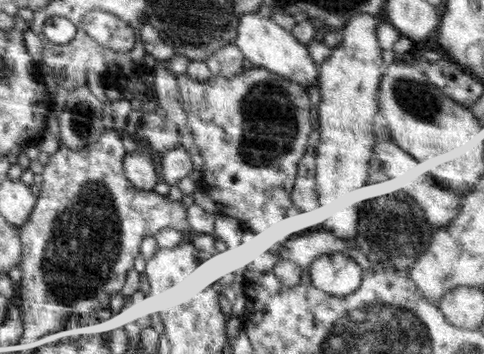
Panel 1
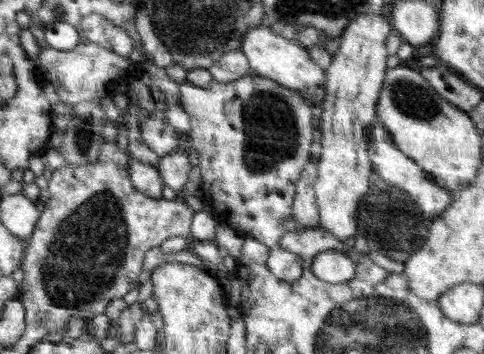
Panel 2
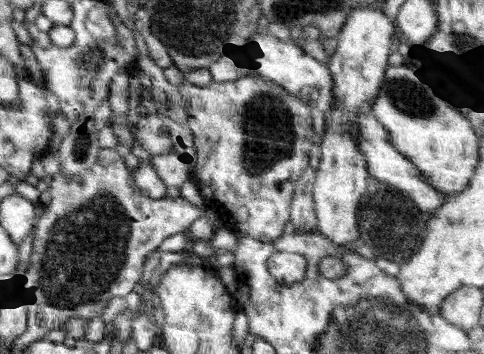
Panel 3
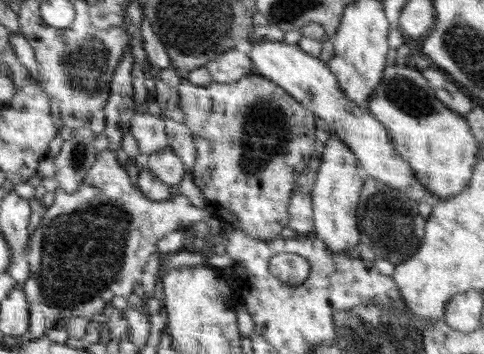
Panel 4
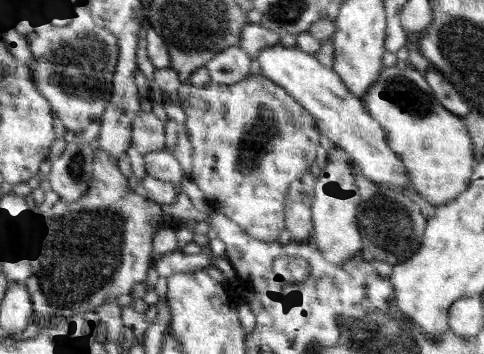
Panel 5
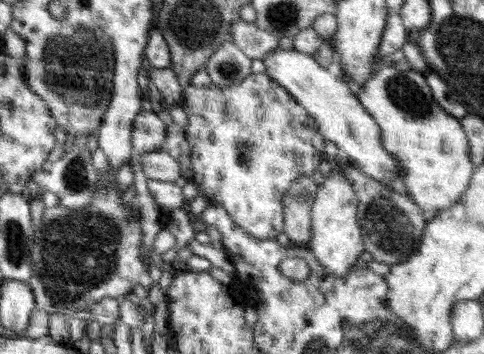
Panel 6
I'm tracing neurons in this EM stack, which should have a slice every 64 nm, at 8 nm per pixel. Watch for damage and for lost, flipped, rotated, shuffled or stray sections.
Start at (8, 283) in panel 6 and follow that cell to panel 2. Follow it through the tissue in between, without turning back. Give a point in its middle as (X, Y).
(12, 327)

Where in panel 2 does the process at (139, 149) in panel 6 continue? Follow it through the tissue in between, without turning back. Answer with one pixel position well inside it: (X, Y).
(162, 138)

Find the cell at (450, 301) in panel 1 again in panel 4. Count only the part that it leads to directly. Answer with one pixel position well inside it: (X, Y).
(464, 313)

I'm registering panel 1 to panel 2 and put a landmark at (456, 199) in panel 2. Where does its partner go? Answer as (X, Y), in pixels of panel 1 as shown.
(458, 204)

